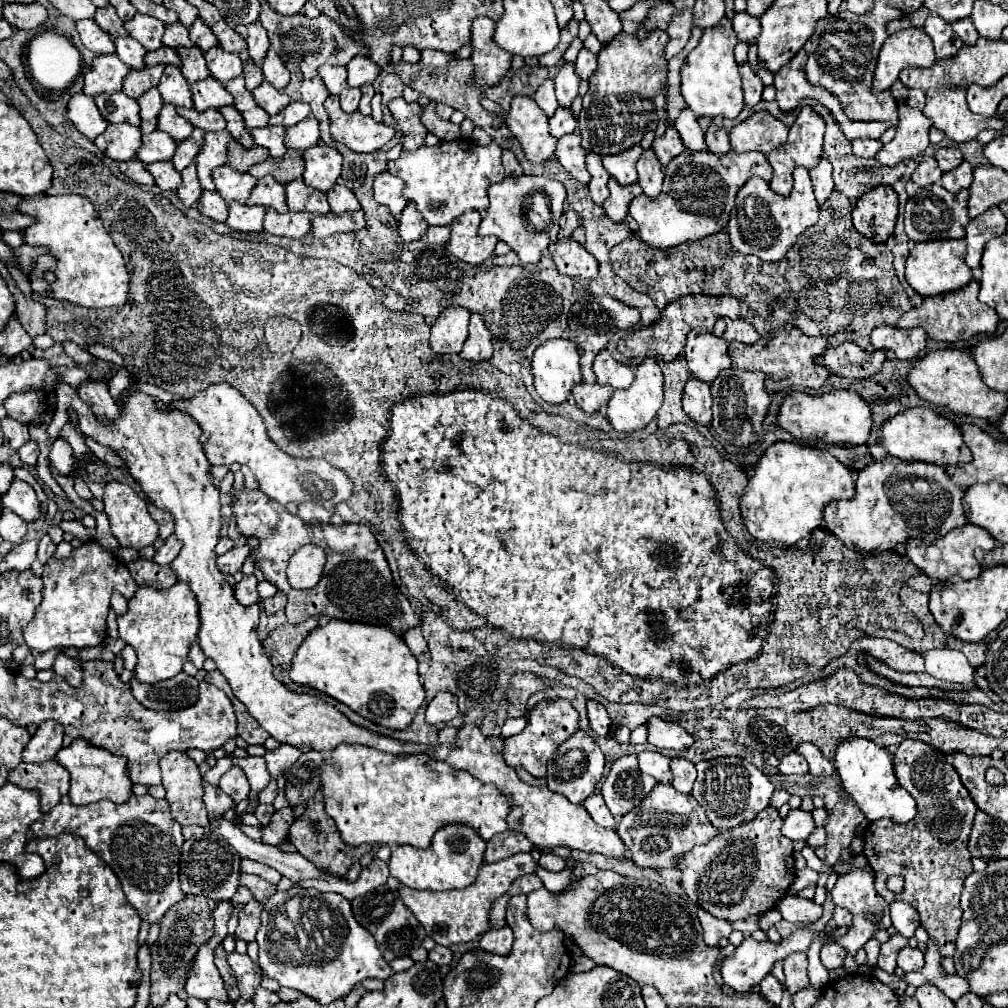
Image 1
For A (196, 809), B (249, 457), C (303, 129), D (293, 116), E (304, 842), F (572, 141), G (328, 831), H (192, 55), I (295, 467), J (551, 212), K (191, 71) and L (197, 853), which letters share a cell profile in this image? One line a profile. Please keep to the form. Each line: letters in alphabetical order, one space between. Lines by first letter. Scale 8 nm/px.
A
B I
C
D
E G
F
H K
J
L

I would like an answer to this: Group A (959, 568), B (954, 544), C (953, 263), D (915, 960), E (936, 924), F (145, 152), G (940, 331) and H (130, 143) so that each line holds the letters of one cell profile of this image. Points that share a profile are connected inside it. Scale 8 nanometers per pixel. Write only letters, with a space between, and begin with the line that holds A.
A B
C
D
E
F
G
H

